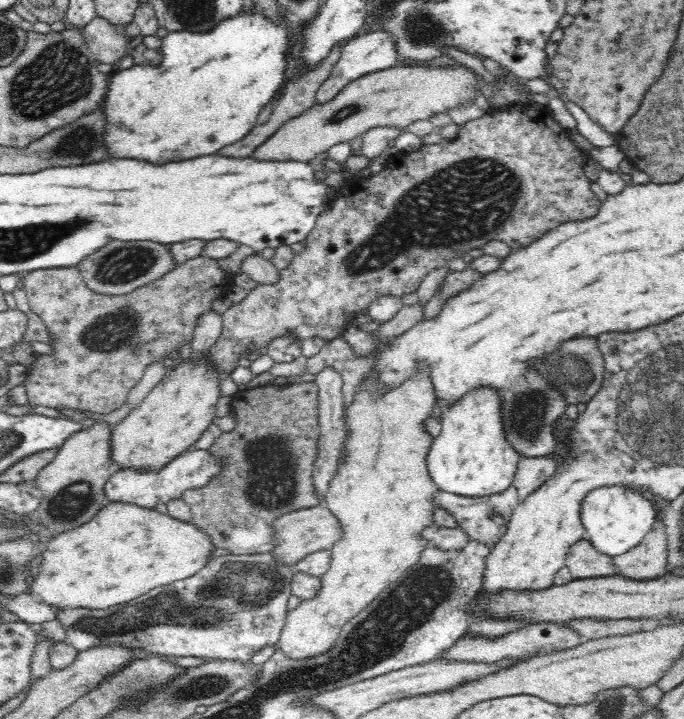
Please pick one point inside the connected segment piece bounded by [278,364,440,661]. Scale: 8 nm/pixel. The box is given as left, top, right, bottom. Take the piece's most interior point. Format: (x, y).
(382, 494)

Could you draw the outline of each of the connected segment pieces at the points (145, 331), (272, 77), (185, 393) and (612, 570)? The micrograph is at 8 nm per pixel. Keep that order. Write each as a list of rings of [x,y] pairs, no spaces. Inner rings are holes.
[[[200,255],[199,257],[187,260],[182,264],[176,264],[174,270],[171,270],[168,274],[161,276],[159,279],[153,280],[150,284],[145,284],[140,288],[136,288],[136,290],[133,290],[134,292],[115,296],[96,293],[91,288],[88,288],[77,267],[47,268],[27,273],[23,280],[23,289],[26,291],[29,308],[44,320],[50,334],[53,336],[53,347],[55,350],[52,355],[40,355],[37,358],[37,361],[28,367],[26,381],[23,382],[23,385],[26,389],[29,402],[32,405],[47,406],[48,408],[55,408],[59,411],[62,409],[71,409],[72,411],[85,414],[108,414],[114,410],[118,410],[125,404],[130,390],[141,381],[144,370],[148,365],[155,362],[159,367],[164,358],[170,357],[170,353],[180,351],[182,346],[191,344],[194,329],[198,324],[199,318],[212,311],[212,304],[214,301],[227,296],[233,286],[233,276],[233,274],[224,271],[220,265],[218,265],[218,259]]]
[[[279,4],[278,15],[274,21],[268,19],[259,6],[254,5],[250,10],[240,10],[237,16],[227,17],[225,20],[220,21],[212,31],[204,33],[168,32],[162,38],[161,58],[154,65],[134,65],[110,76],[109,90],[104,99],[105,109],[103,110],[107,122],[104,140],[106,140],[106,148],[110,150],[110,156],[112,158],[138,158],[138,160],[148,160],[148,162],[154,162],[154,164],[166,164],[166,162],[172,162],[172,160],[188,160],[188,158],[196,158],[196,156],[214,154],[214,152],[222,150],[222,147],[243,139],[255,127],[255,120],[261,110],[271,101],[276,101],[274,96],[281,94],[285,87],[288,53],[294,47],[292,40],[290,40],[290,20],[292,19],[295,18],[291,16],[289,10],[285,10]]]
[[[205,358],[197,365],[183,360],[175,369],[165,370],[162,381],[111,430],[110,459],[116,463],[116,470],[158,472],[192,448],[215,417],[221,379],[208,369]]]
[[[585,539],[569,548],[565,568],[573,580],[618,575],[614,557],[598,552],[592,543]]]

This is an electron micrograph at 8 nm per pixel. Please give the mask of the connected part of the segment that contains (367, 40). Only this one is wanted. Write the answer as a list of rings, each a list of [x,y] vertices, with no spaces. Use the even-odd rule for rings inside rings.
[[[383,30],[349,39],[348,44],[344,46],[342,58],[338,60],[338,64],[333,67],[331,78],[328,78],[326,83],[320,86],[318,94],[316,94],[315,97],[315,104],[323,105],[324,103],[336,98],[336,96],[338,96],[338,94],[342,92],[350,82],[361,78],[361,76],[364,76],[365,74],[388,67],[394,67],[398,63],[399,57],[397,56],[393,40],[391,36],[389,36],[387,32],[383,32]]]

